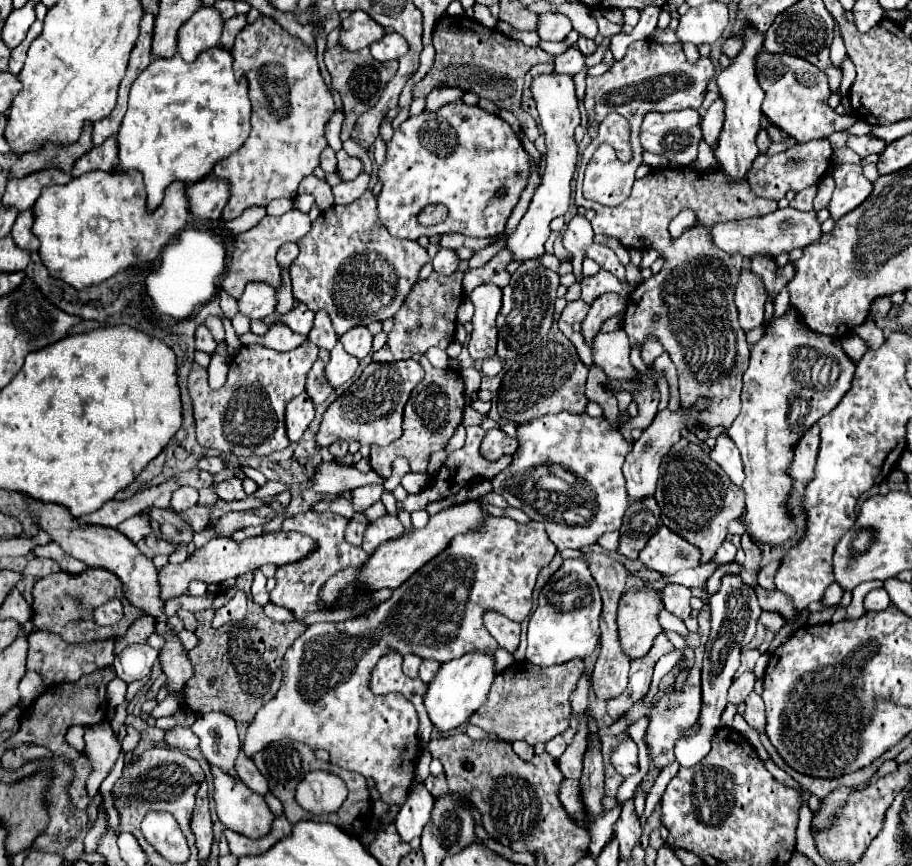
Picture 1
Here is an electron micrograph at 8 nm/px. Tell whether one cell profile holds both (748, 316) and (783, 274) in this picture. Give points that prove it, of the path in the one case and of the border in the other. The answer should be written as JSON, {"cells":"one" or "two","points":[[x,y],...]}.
{"cells":"two","points":[[746,266],[749,268],[749,271],[752,271],[761,280],[761,283],[763,283],[763,285],[765,286],[765,291],[768,296]]}

